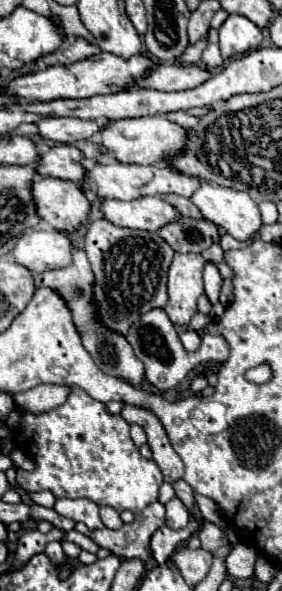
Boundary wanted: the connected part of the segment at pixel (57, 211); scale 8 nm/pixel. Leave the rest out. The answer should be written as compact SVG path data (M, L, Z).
M38 176L32 184L32 194L40 222L31 229L41 230L43 222L48 222L56 230L74 232L90 216L90 202L76 182Z

